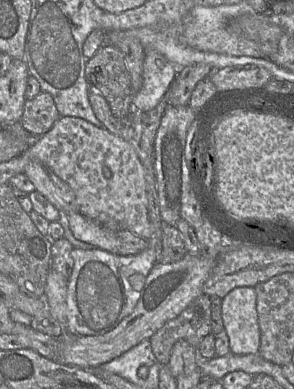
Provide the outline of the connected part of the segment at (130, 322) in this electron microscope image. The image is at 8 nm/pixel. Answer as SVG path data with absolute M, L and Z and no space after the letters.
M186 254L172 263L157 262L146 278L141 296L131 314L116 327L99 335L82 336L63 332L57 339L55 359L59 364L92 369L122 355L145 339L150 339L165 323L176 318L189 304L203 294L203 286L217 259Z

